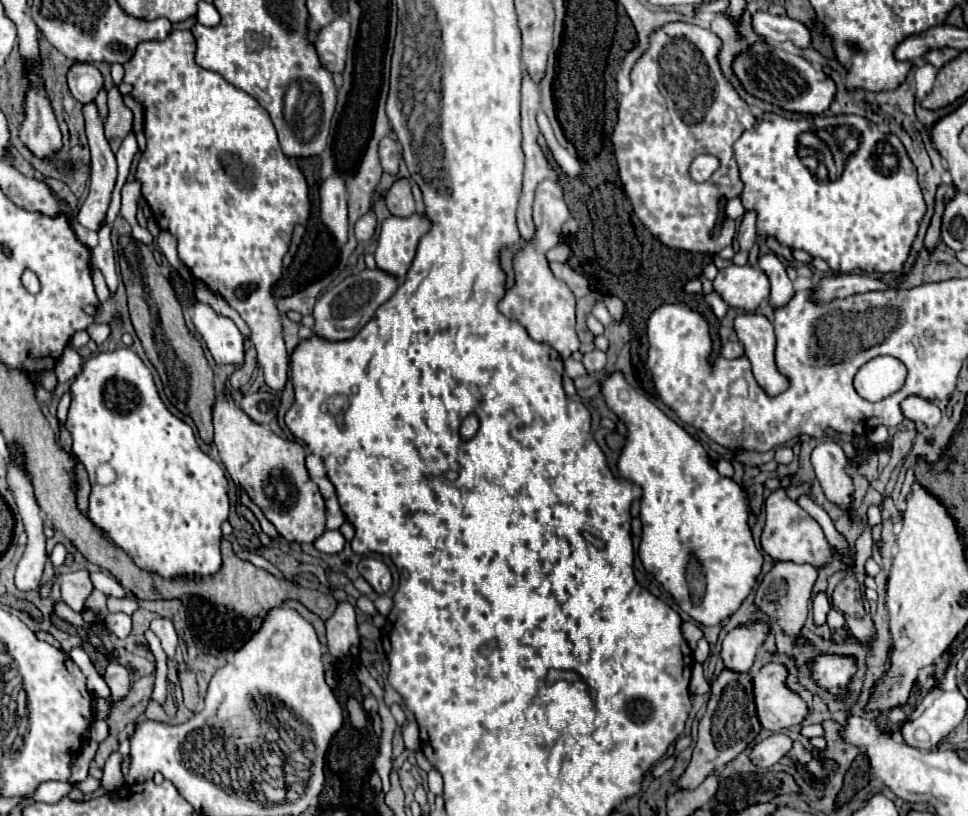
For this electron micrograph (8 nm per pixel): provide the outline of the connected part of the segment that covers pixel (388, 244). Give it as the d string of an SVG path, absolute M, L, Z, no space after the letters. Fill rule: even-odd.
M415 211L409 217L389 215L381 223L381 233L375 251L377 267L403 281L417 253L419 239L429 229L431 229L431 219L421 211Z

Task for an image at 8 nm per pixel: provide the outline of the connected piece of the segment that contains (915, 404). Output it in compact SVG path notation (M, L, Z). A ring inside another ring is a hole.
M905 397L901 401L901 411L905 419L915 421L915 423L925 423L927 427L937 425L941 419L939 407L929 399L907 399Z

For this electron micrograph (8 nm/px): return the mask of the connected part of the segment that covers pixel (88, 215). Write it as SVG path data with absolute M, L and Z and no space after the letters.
M93 101L83 105L83 117L85 117L85 133L87 133L89 149L91 149L91 185L89 185L87 199L83 201L83 205L79 207L79 211L73 213L71 221L81 223L87 229L99 231L101 221L105 218L109 201L111 201L111 191L113 191L115 177L117 177L117 163L115 163L115 155L113 155L113 151L111 151L111 147L109 147L109 143L107 143L107 139L103 135L103 119L99 117L97 105Z

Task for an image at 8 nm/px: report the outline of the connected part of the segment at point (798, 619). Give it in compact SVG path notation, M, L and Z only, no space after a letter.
M775 563L773 569L763 577L763 581L755 593L755 609L759 613L763 613L765 617L769 617L771 623L775 627L779 627L779 631L795 637L805 625L809 599L811 599L815 581L817 581L817 569L813 565Z

